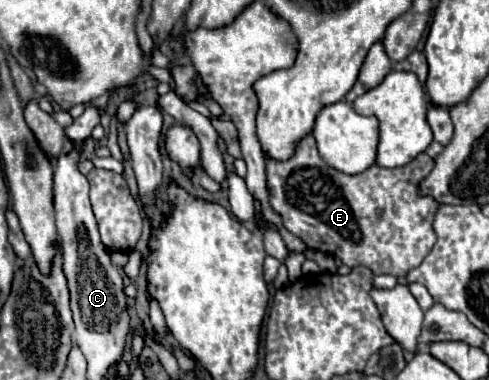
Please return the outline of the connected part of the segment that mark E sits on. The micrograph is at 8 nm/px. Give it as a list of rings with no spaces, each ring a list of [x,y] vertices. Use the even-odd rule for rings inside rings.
[[[310,132],[296,144],[292,158],[288,158],[286,162],[266,158],[266,186],[268,186],[268,198],[272,210],[280,214],[286,230],[302,238],[308,244],[308,248],[340,258],[342,264],[350,268],[366,266],[372,270],[372,274],[392,274],[398,278],[398,276],[406,276],[412,268],[420,266],[436,242],[432,222],[440,204],[434,202],[434,198],[430,196],[418,194],[418,186],[422,178],[426,178],[426,174],[430,174],[432,168],[434,168],[434,160],[426,152],[422,152],[410,164],[394,170],[372,166],[362,174],[348,176],[328,166],[320,158],[314,136]]]

